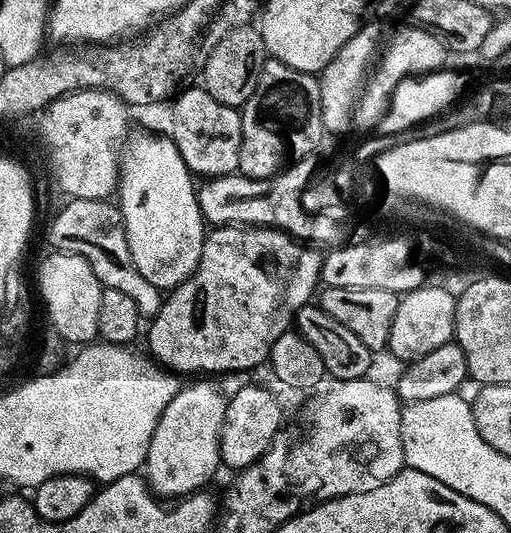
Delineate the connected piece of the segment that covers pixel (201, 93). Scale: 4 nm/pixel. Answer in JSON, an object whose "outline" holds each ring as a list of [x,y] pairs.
{"outline":[[[201,85],[189,87],[177,92],[173,100],[174,112],[170,115],[169,134],[180,149],[180,157],[184,157],[190,172],[198,177],[235,174],[238,171],[242,140],[239,108],[220,105],[220,101],[216,101],[216,97],[212,97],[212,93],[208,93]]]}

